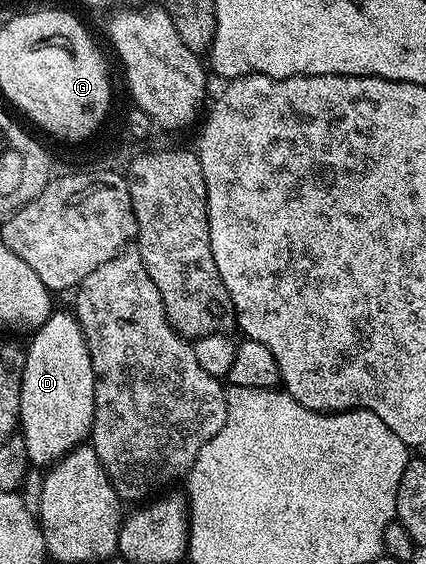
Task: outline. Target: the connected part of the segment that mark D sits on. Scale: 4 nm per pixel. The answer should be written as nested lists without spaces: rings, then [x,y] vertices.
[[[58,311],[51,312],[47,321],[38,329],[33,330],[30,341],[30,346],[25,346],[24,352],[26,354],[26,362],[24,363],[24,371],[22,372],[22,386],[20,387],[20,411],[18,412],[18,420],[20,422],[20,434],[26,441],[27,455],[29,457],[29,464],[34,467],[49,467],[54,462],[59,461],[65,453],[71,453],[73,449],[77,449],[79,445],[83,444],[90,436],[90,425],[94,421],[94,368],[92,367],[92,359],[90,352],[86,346],[86,340],[82,334],[82,328],[78,322],[77,316],[73,312],[58,313]]]

